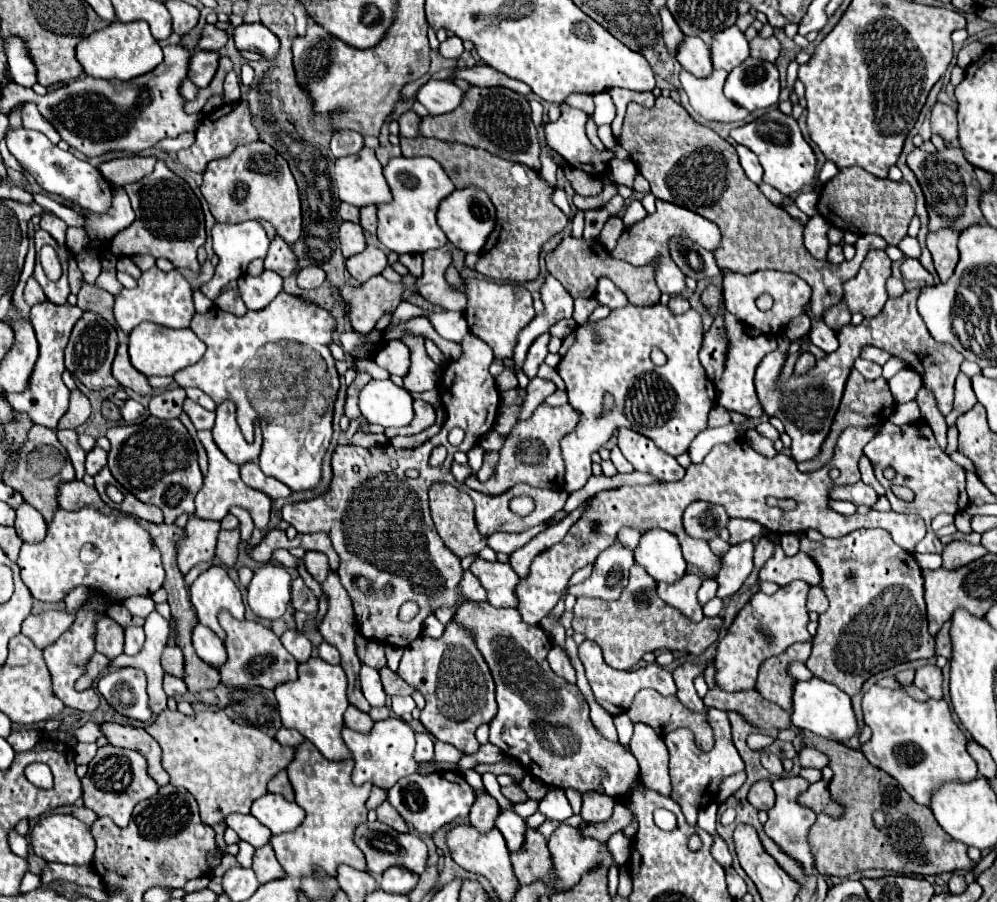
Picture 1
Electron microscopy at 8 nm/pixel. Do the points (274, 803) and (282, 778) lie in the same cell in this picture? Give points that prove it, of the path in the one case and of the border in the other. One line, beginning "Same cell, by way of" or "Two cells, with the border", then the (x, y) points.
Two cells, with the border (267, 793), (281, 794), (282, 796), (284, 796), (284, 798), (286, 798), (286, 800), (288, 800), (288, 802), (295, 801)

